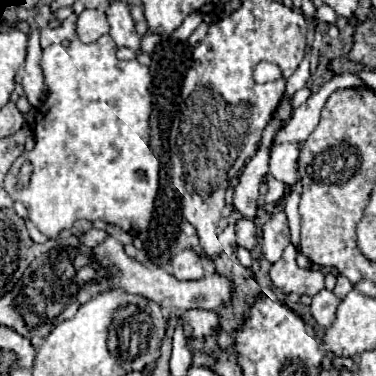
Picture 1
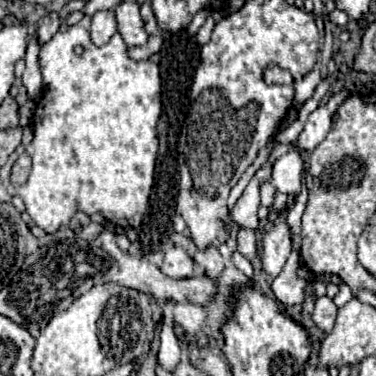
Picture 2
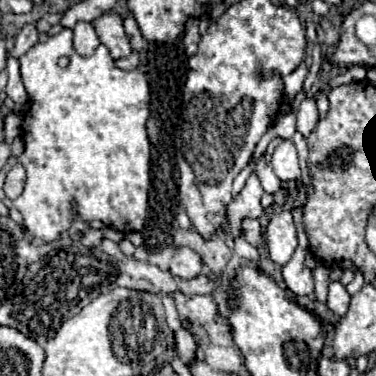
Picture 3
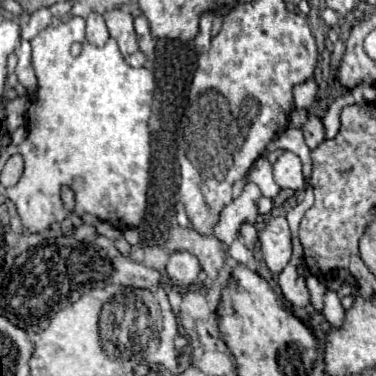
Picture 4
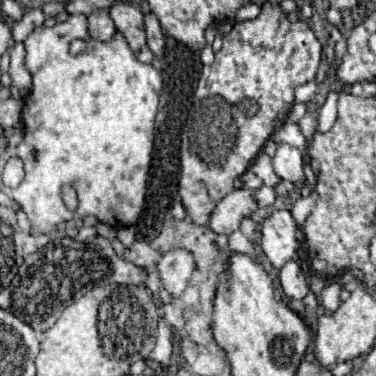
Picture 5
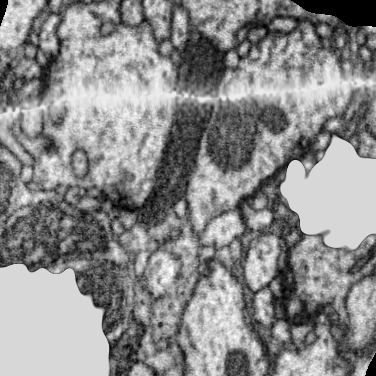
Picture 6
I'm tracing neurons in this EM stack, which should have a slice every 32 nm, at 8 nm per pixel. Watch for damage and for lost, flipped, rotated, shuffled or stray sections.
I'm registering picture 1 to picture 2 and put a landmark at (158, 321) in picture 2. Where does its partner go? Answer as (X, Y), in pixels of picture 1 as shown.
(169, 326)

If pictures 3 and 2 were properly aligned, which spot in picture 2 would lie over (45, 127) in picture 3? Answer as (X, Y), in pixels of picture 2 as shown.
(55, 118)

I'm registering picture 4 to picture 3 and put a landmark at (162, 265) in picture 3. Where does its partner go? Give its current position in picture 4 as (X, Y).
(159, 264)

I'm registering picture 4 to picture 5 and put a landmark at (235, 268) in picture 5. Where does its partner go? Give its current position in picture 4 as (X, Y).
(236, 275)

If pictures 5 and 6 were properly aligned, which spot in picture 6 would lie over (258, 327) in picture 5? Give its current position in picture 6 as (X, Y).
(223, 341)

